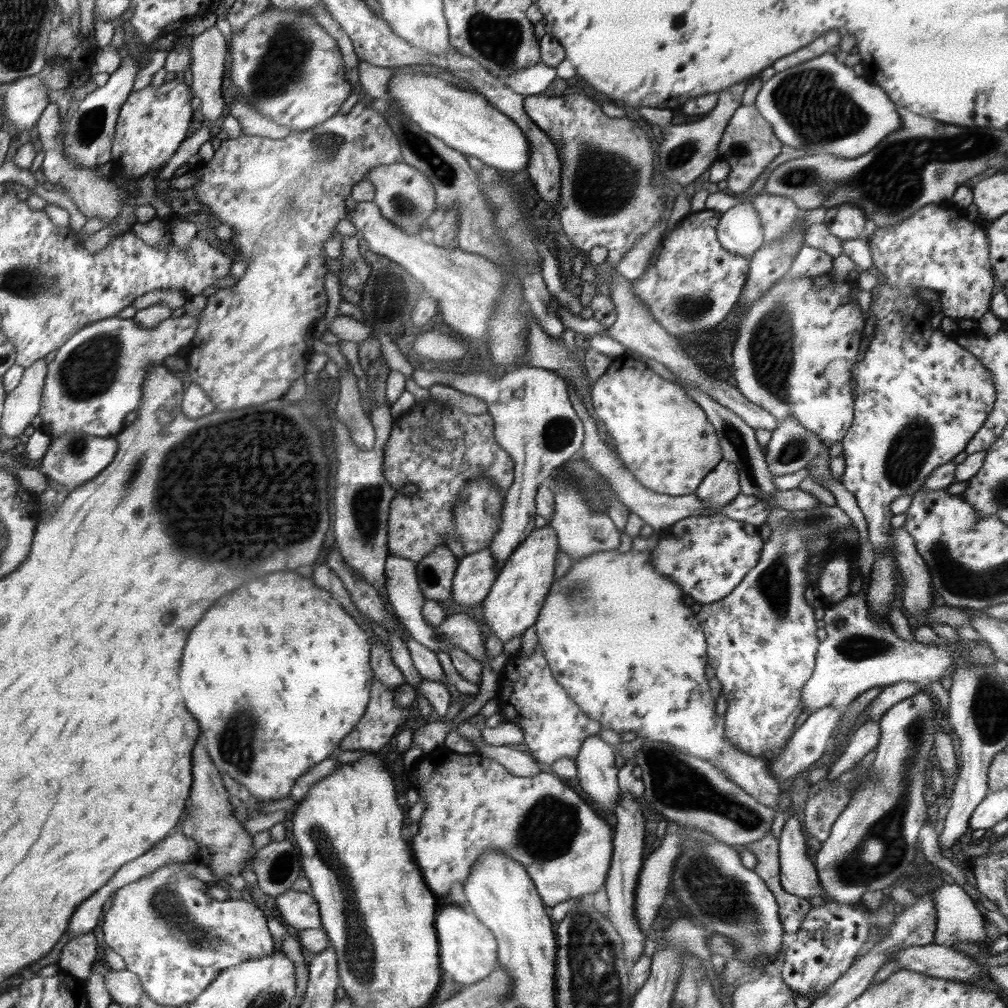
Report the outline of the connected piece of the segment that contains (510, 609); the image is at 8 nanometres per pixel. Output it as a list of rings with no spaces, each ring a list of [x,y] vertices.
[[[547,523],[541,528],[535,527],[499,570],[488,595],[482,601],[482,610],[491,634],[500,642],[505,643],[512,638],[518,638],[535,625],[538,613],[550,591],[550,585],[555,579],[558,550],[558,538],[552,526]]]

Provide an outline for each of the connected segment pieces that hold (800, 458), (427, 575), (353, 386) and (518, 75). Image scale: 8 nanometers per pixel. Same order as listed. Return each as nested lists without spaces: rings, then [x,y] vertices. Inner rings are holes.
[[[788,418],[780,422],[781,426],[771,433],[770,442],[767,444],[765,460],[773,476],[792,474],[810,463],[810,460],[820,455],[824,449],[820,436],[812,435],[809,431],[799,426],[797,419]]]
[[[438,545],[416,563],[418,586],[424,598],[452,601],[452,577],[458,566],[458,557],[447,545]]]
[[[351,366],[349,369],[349,372],[340,370],[336,417],[350,430],[350,437],[356,446],[362,450],[372,450],[375,445],[375,430],[361,406],[360,387]]]
[[[538,61],[536,64],[512,71],[508,79],[502,81],[512,92],[525,97],[544,92],[556,77],[556,68]]]

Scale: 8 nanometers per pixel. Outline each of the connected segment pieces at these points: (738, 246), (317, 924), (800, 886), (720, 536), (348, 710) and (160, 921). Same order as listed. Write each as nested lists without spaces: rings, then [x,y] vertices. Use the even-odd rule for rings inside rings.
[[[738,203],[721,213],[716,238],[730,254],[750,260],[764,244],[764,230],[753,203]]]
[[[288,889],[276,897],[275,909],[282,922],[300,931],[322,928],[316,900],[306,892]]]
[[[792,813],[778,840],[781,885],[793,896],[826,899],[827,896],[818,882],[812,851],[806,845],[803,830],[802,822],[796,817],[796,813]]]
[[[718,514],[708,516],[691,516],[683,518],[672,526],[659,531],[659,545],[652,550],[652,565],[662,575],[670,577],[680,585],[684,594],[694,598],[700,604],[711,604],[726,598],[740,584],[748,571],[757,565],[761,556],[763,540],[758,527],[746,522],[732,520]]]
[[[276,572],[276,574],[266,574],[264,578],[252,580],[246,584],[248,588],[238,588],[224,598],[220,598],[204,616],[202,620],[192,628],[188,642],[184,646],[182,654],[182,664],[180,664],[180,692],[184,698],[184,704],[192,712],[192,716],[198,720],[201,738],[204,741],[206,750],[212,762],[219,770],[234,778],[242,786],[248,789],[250,794],[257,797],[260,802],[270,802],[286,798],[290,794],[294,782],[314,764],[319,764],[322,760],[330,757],[337,744],[340,744],[346,734],[350,734],[356,723],[366,712],[370,698],[370,684],[373,680],[374,672],[370,666],[371,645],[364,634],[364,630],[342,610],[342,606],[326,592],[326,590],[312,590],[318,588],[314,582],[302,578],[296,572]]]
[[[180,863],[167,865],[156,873],[120,887],[102,922],[106,946],[123,958],[129,972],[138,976],[144,993],[164,1006],[179,1007],[184,1002],[191,1003],[210,986],[220,971],[252,958],[268,956],[276,948],[267,916],[256,904],[244,900],[214,900],[207,892],[208,884],[187,874],[183,866]]]

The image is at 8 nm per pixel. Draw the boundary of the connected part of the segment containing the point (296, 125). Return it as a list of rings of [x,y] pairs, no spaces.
[[[270,4],[242,31],[232,30],[232,43],[227,49],[228,72],[234,84],[235,98],[244,100],[250,108],[264,114],[278,126],[288,126],[292,132],[304,132],[332,118],[352,92],[346,80],[343,54],[336,39],[328,34],[311,12],[279,10]]]

